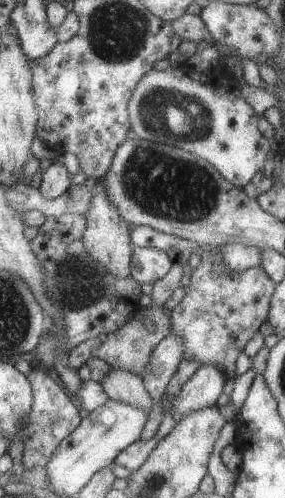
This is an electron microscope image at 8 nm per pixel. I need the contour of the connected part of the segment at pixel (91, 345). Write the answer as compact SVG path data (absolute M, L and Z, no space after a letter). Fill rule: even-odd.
M150 306L148 308L142 308L135 314L135 318L125 323L121 328L118 328L114 333L109 333L104 336L101 335L97 338L88 339L81 344L75 346L70 350L68 358L70 359L70 365L72 369L78 369L83 363L87 363L88 359L98 358L108 362L113 368L121 369L122 371L129 371L139 375L140 377L145 370L145 367L149 364L149 359L153 349L161 342L165 337L168 337L172 333L172 312L169 308ZM149 317L157 327L155 332L148 332L141 319Z

